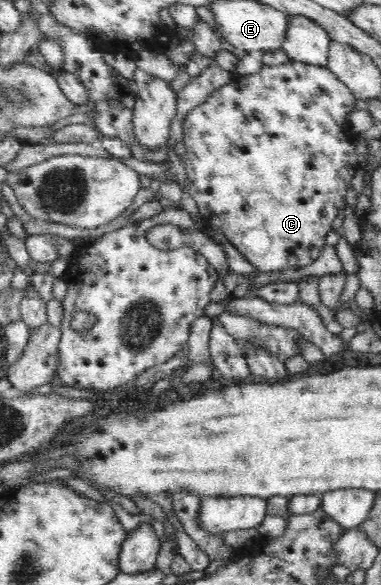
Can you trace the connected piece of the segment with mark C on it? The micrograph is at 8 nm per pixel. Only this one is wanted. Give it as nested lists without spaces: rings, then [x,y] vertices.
[[[287,59],[285,63],[271,66],[264,65],[261,67],[261,69],[259,69],[259,71],[257,71],[257,73],[253,73],[253,75],[245,75],[241,77],[239,74],[233,73],[231,81],[225,83],[225,85],[221,85],[221,87],[217,87],[217,89],[215,89],[215,91],[213,91],[213,93],[211,93],[211,95],[209,95],[209,97],[203,101],[203,103],[199,103],[197,107],[189,109],[189,111],[183,115],[183,119],[181,119],[181,126],[183,126],[182,140],[186,149],[183,155],[184,167],[186,171],[185,185],[188,187],[189,195],[191,195],[195,201],[195,206],[198,206],[205,226],[211,227],[215,231],[222,232],[244,255],[244,257],[247,258],[248,261],[254,266],[258,267],[260,271],[271,272],[276,270],[301,268],[305,267],[305,265],[309,265],[311,261],[315,261],[315,258],[319,255],[321,249],[323,249],[326,245],[325,237],[327,233],[332,230],[331,222],[333,219],[335,219],[337,212],[345,203],[345,193],[347,191],[347,187],[351,186],[351,179],[353,179],[353,175],[355,175],[355,172],[361,168],[359,159],[357,158],[357,145],[355,144],[356,134],[351,131],[351,125],[348,121],[349,114],[352,111],[355,111],[358,101],[359,100],[356,98],[356,96],[353,95],[353,92],[327,66],[323,67]]]

